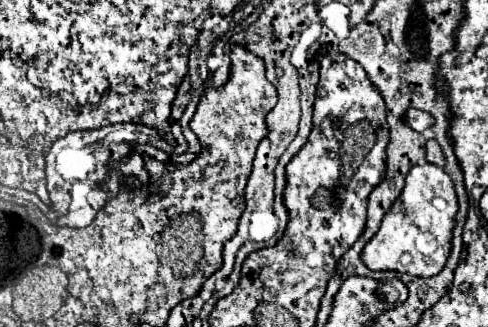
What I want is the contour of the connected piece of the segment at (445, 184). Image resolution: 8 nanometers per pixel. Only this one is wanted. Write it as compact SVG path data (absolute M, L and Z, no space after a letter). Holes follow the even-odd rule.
M414 166L406 176L406 186L400 198L392 204L382 220L376 236L366 244L362 260L373 271L395 271L423 278L442 272L452 250L452 228L456 224L458 198L450 176L434 166ZM402 254L410 254L408 264L402 264Z

